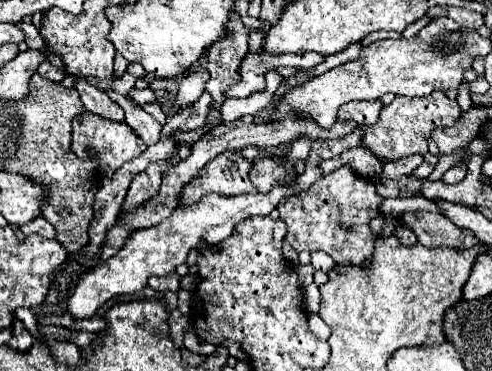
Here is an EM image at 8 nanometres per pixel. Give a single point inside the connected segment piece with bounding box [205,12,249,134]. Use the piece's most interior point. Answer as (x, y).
(223, 61)

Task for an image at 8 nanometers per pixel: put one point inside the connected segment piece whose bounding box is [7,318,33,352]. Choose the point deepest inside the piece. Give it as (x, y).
(21, 340)

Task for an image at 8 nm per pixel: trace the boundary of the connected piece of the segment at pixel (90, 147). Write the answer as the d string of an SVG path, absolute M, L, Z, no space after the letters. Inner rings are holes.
M83 112L79 118L73 120L73 142L71 150L81 160L95 160L99 166L109 166L113 172L119 170L125 162L133 160L141 154L141 148L137 144L137 138L133 136L133 130L127 126L127 122L111 122L101 118L99 114Z

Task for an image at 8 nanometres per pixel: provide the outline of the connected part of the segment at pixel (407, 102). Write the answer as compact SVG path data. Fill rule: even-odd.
M437 90L431 92L431 96L423 98L407 98L407 96L395 96L391 104L387 104L379 120L371 126L365 126L365 136L363 144L373 152L379 154L381 160L399 160L409 154L427 154L427 138L431 130L439 126L453 126L455 120L461 116L457 100L449 100L445 92Z

